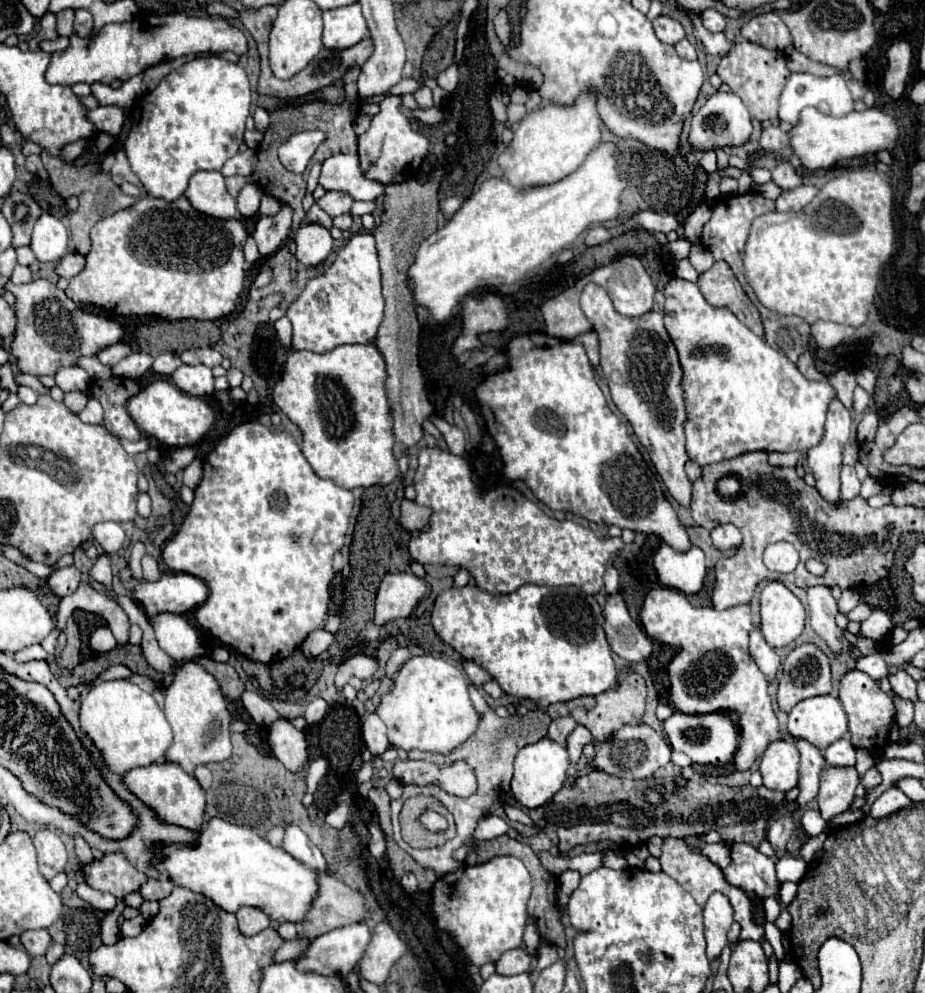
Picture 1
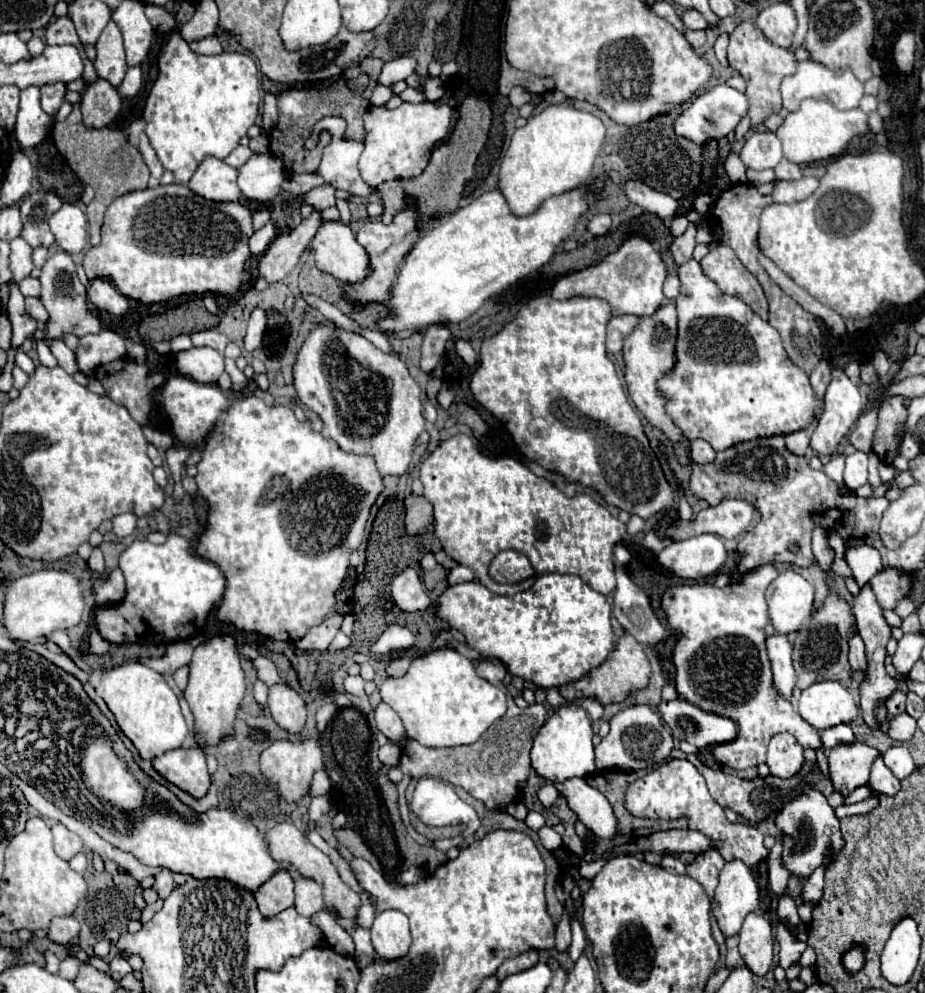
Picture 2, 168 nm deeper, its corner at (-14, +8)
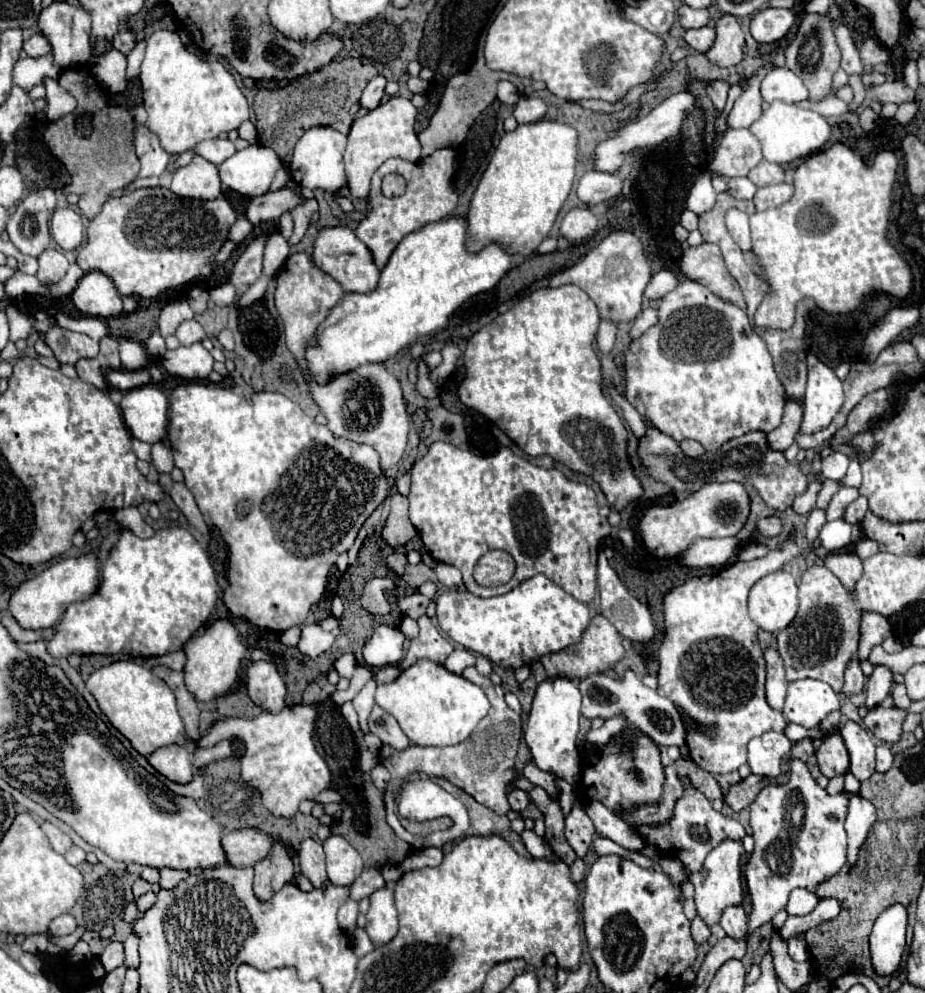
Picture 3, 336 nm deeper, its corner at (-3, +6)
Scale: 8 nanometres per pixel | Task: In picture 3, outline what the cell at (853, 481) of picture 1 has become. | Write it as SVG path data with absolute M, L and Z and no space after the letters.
M832 453L830 457L822 459L822 475L824 475L824 479L840 481L840 479L844 479L848 465L850 465L850 459L844 453Z

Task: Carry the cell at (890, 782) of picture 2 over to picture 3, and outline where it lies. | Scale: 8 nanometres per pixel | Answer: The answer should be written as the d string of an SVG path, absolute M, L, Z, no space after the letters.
M848 721L840 735L844 737L844 743L848 747L850 753L850 773L858 779L858 781L866 781L872 777L872 773L876 771L876 747L870 739L870 735L854 721Z

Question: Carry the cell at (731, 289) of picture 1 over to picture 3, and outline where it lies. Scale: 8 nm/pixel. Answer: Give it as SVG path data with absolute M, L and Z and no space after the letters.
M702 243L698 247L686 247L680 259L680 269L688 279L694 279L700 285L708 287L712 293L716 293L724 301L730 301L746 309L740 285L728 273L718 245Z

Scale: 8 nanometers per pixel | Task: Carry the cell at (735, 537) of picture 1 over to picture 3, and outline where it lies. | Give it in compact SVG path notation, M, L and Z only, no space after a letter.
M708 483L670 507L650 507L640 519L640 535L648 551L660 559L678 557L692 539L736 535L748 519L750 501L742 483Z

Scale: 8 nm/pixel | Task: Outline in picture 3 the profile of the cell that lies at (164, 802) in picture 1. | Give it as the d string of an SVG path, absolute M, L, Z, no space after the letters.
M180 745L160 747L152 755L148 755L148 763L174 783L186 785L192 781L192 761L186 747Z

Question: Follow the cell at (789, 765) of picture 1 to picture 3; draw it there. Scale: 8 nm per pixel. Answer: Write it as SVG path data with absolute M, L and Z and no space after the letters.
M768 731L748 743L748 765L754 775L778 777L782 773L782 757L790 751L790 741L784 733Z

